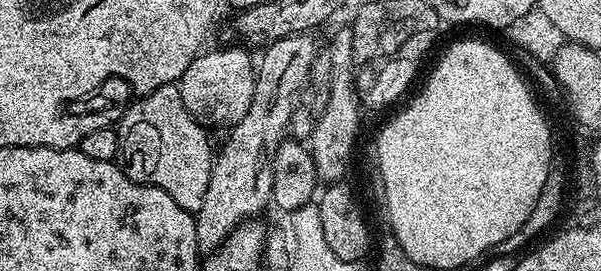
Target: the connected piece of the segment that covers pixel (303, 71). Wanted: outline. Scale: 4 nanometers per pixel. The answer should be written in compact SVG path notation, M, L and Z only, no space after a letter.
M307 33L290 35L284 39L278 39L276 43L268 43L262 52L263 60L261 58L258 60L255 72L255 88L249 113L245 113L245 117L241 117L241 121L237 121L235 126L226 132L227 140L224 141L220 151L218 148L211 164L209 189L205 189L205 201L201 201L201 209L194 212L200 252L214 251L230 237L233 229L237 229L240 223L246 223L252 217L262 216L262 211L269 207L273 193L275 154L279 146L285 142L291 114L295 107L300 106L299 94L303 95L308 86L310 67L317 54L317 47L311 38L312 36Z

